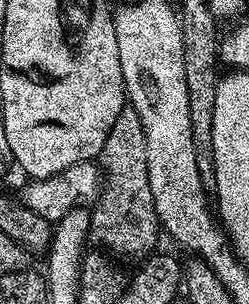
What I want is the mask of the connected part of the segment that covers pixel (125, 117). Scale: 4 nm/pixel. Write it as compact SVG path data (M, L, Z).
M132 107L122 109L120 115L116 115L116 123L112 123L108 139L104 139L100 165L104 170L104 180L100 185L101 192L93 202L94 207L92 205L89 210L89 240L95 241L99 250L115 258L149 257L157 246L154 244L160 234L160 222L154 209L152 187L148 183L144 123L140 123L140 115L136 115Z

